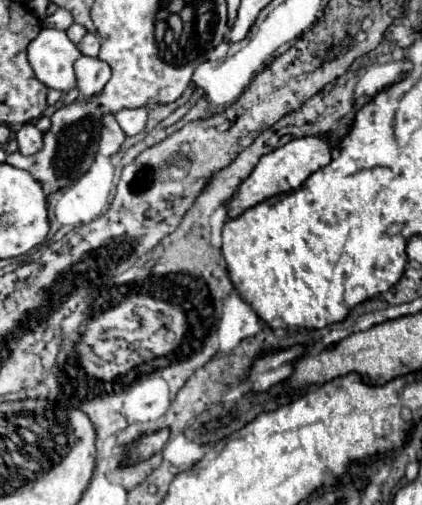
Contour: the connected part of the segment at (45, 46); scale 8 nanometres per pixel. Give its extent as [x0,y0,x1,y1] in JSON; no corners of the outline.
[27,27,79,91]

